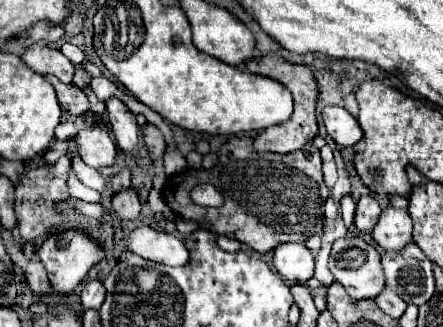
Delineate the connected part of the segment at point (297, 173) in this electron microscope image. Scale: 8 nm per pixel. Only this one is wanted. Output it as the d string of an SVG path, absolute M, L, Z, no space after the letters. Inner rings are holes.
M236 136L228 140L220 152L218 152L218 164L212 170L192 170L186 168L178 174L168 176L164 188L162 188L164 202L172 208L172 212L178 218L184 220L194 220L200 224L206 224L208 220L208 230L214 234L224 234L230 238L236 238L250 246L256 252L272 252L278 244L286 242L306 242L310 236L322 232L324 224L324 198L328 198L328 188L322 180L322 160L320 152L312 146L306 144L302 150L290 152L290 154L274 154L274 152L264 152L258 154L252 148L252 138L250 136ZM196 184L212 184L224 198L224 204L220 208L204 208L198 206L190 200L190 190Z

